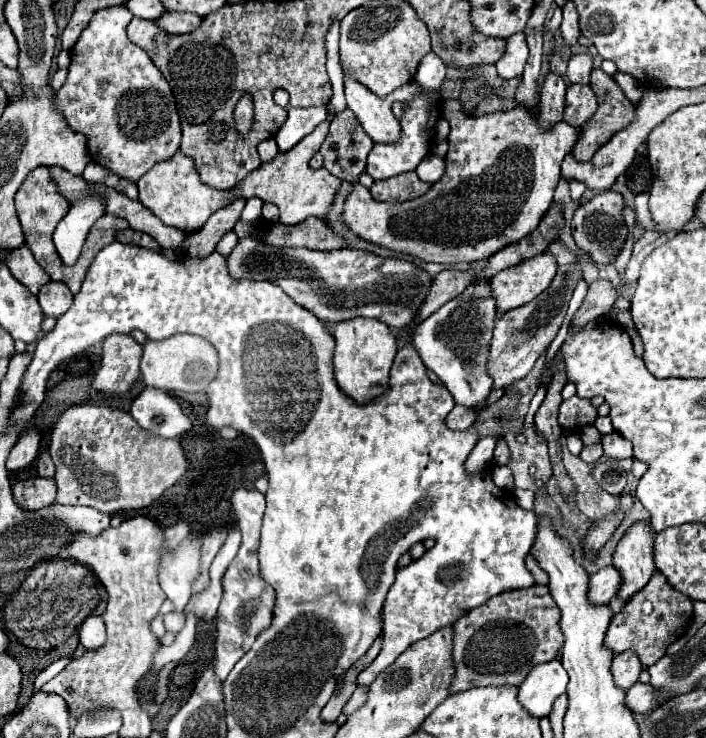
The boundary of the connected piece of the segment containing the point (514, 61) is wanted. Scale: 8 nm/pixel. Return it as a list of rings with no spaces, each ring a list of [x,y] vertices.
[[[524,32],[514,34],[512,38],[506,40],[506,52],[504,56],[496,62],[498,74],[502,78],[516,78],[524,72],[528,60],[528,44],[526,44],[526,36]]]

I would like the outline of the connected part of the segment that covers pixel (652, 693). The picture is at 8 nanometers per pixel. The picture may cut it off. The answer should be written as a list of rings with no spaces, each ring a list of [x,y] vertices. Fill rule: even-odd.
[[[636,682],[628,692],[626,692],[626,706],[634,714],[646,714],[654,710],[660,704],[660,694],[656,692],[654,686]]]

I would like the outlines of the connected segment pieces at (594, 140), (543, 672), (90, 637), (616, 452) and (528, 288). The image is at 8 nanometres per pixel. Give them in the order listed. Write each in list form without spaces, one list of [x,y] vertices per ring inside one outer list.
[[[592,70],[590,86],[592,86],[592,90],[594,90],[596,96],[598,96],[598,104],[600,104],[600,106],[598,106],[596,114],[588,120],[588,124],[582,128],[582,136],[580,136],[578,144],[576,144],[574,150],[572,150],[572,156],[574,156],[578,162],[588,162],[588,160],[592,160],[592,156],[596,154],[596,150],[598,150],[600,146],[604,146],[618,130],[626,128],[626,126],[632,122],[634,110],[636,110],[636,108],[626,100],[626,96],[624,96],[622,90],[618,88],[618,84],[612,80],[612,76],[608,76],[604,70]]]
[[[556,658],[546,664],[538,664],[530,670],[520,686],[518,702],[536,718],[544,718],[552,712],[554,700],[566,692],[568,674],[562,662]]]
[[[96,614],[88,616],[80,626],[80,644],[88,650],[96,650],[104,644],[104,640],[106,640],[106,628],[102,618]]]
[[[616,431],[602,436],[602,446],[608,458],[632,458],[632,444]]]
[[[548,252],[498,272],[490,278],[496,312],[504,314],[516,306],[524,306],[524,302],[534,300],[542,290],[548,288],[554,276],[556,260]]]

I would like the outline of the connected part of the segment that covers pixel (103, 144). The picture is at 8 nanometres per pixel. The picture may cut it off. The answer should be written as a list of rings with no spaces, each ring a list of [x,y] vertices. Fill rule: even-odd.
[[[110,6],[98,10],[88,28],[78,38],[72,48],[72,64],[68,68],[68,78],[64,86],[56,92],[56,104],[64,112],[68,124],[82,134],[88,134],[88,150],[92,158],[98,158],[102,166],[116,172],[122,178],[138,182],[138,178],[148,172],[156,162],[170,160],[180,148],[180,124],[176,102],[172,90],[160,70],[150,62],[148,54],[132,44],[126,36],[126,26],[130,24],[132,14],[126,6]]]

